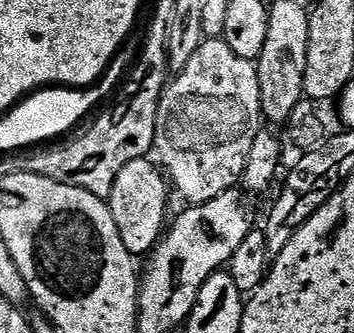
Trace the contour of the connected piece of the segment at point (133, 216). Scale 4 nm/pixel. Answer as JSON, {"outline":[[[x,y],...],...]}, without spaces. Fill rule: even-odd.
{"outline":[[[152,159],[131,161],[118,173],[112,193],[106,200],[114,215],[114,223],[118,223],[122,243],[126,243],[126,247],[134,255],[151,254],[160,244],[166,232],[166,222],[169,220],[168,189],[170,193],[169,178]]]}

